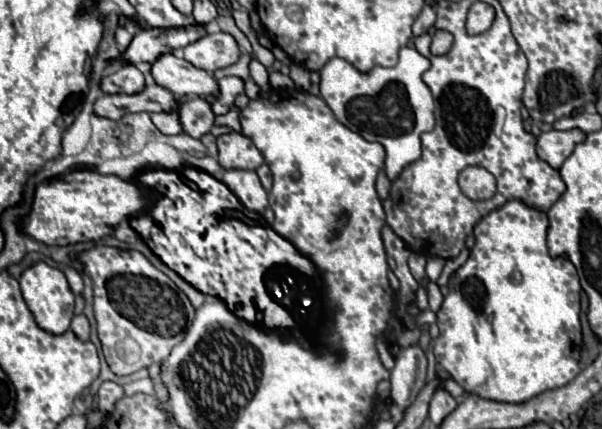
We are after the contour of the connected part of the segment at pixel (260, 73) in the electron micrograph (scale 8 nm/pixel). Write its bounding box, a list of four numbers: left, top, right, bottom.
[250,60,270,92]

